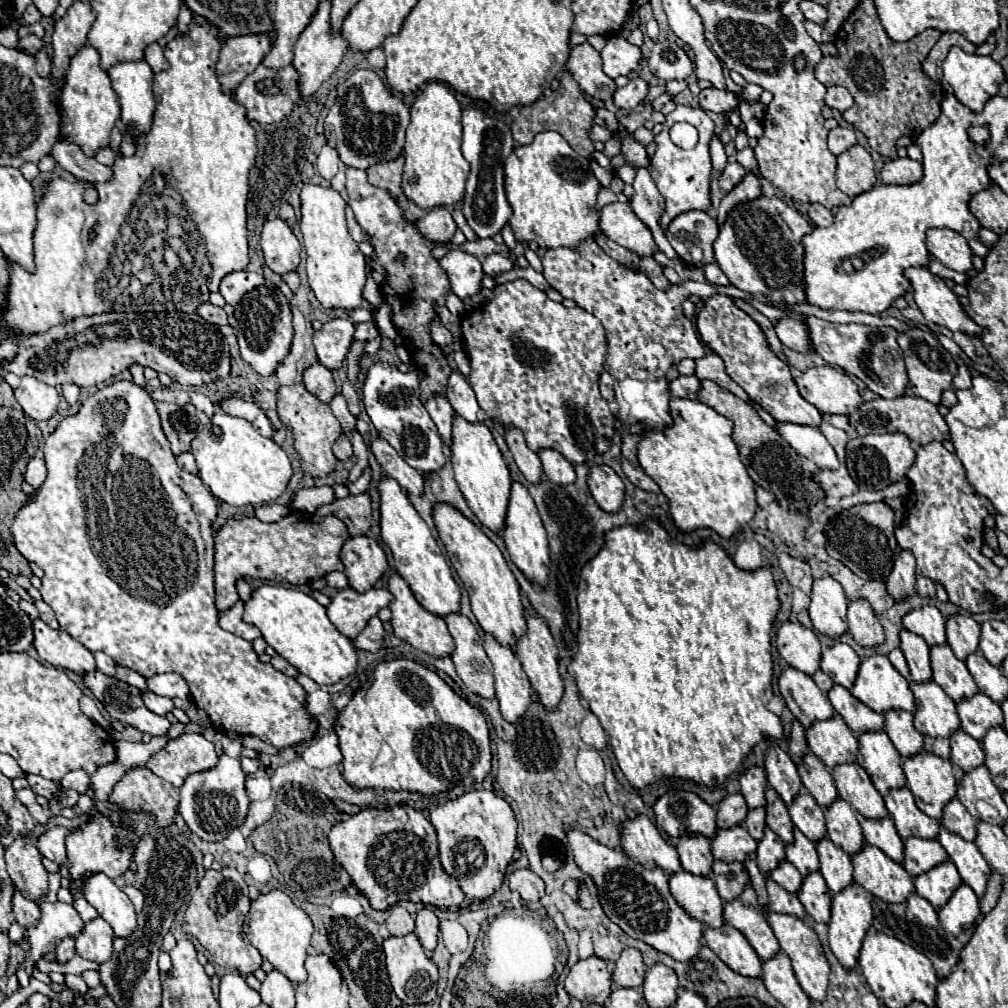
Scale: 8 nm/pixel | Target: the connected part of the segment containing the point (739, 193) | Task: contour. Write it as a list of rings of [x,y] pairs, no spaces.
[[[748,172],[744,176],[744,180],[732,190],[728,192],[722,202],[720,202],[720,208],[718,208],[718,226],[724,224],[726,220],[726,214],[736,206],[736,204],[742,204],[742,202],[750,202],[750,200],[756,200],[760,196],[760,176],[754,176],[752,172]]]

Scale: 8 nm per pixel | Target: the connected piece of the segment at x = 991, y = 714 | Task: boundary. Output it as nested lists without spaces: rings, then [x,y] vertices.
[[[980,692],[974,694],[970,700],[958,702],[956,710],[962,722],[962,730],[966,734],[972,734],[972,738],[976,740],[982,740],[992,726],[1002,726],[1004,722],[1000,706]]]

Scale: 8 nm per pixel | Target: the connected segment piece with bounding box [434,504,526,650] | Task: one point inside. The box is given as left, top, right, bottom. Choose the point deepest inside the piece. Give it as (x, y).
(494, 594)

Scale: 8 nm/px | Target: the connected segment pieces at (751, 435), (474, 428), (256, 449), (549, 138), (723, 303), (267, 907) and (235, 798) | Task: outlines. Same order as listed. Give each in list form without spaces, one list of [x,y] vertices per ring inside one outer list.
[[[702,380],[702,388],[698,392],[698,400],[734,422],[732,438],[734,438],[734,442],[736,442],[736,446],[740,450],[742,462],[744,462],[750,478],[758,486],[762,486],[768,492],[772,492],[776,502],[780,502],[780,504],[786,502],[796,512],[804,514],[804,512],[810,512],[816,502],[824,500],[824,492],[820,490],[820,484],[814,482],[810,478],[810,474],[802,470],[802,462],[800,462],[796,450],[792,450],[792,446],[776,430],[772,430],[758,416],[758,412],[752,406],[748,406],[744,400],[736,398],[732,392],[724,390],[722,386],[718,386],[712,380]]]
[[[454,416],[454,430],[452,430],[452,466],[456,474],[456,482],[460,486],[460,492],[466,498],[466,504],[476,514],[476,518],[490,528],[492,532],[504,530],[504,514],[508,508],[510,498],[510,472],[508,466],[490,434],[490,430],[476,422],[470,424],[460,416]]]
[[[222,410],[214,412],[208,426],[192,442],[192,454],[200,470],[200,480],[218,500],[232,506],[274,502],[286,490],[292,476],[288,456],[274,440],[260,436],[246,420],[228,416]]]
[[[540,132],[534,142],[528,146],[518,146],[506,158],[504,166],[506,178],[506,196],[514,214],[510,218],[510,226],[514,230],[516,240],[530,242],[536,240],[540,248],[578,248],[586,238],[594,238],[600,234],[600,214],[596,210],[596,196],[600,190],[600,182],[592,174],[590,162],[572,150],[572,146],[558,132]]]
[[[724,294],[706,298],[702,310],[696,316],[696,326],[702,336],[702,342],[708,344],[724,360],[728,376],[734,382],[738,382],[748,392],[748,396],[758,406],[762,406],[774,420],[802,424],[802,426],[820,426],[822,414],[800,396],[790,376],[788,364],[782,362],[770,350],[760,326],[746,312],[742,312],[732,302],[732,298]]]
[[[270,890],[268,894],[260,894],[244,920],[244,932],[250,944],[268,960],[276,970],[280,970],[292,984],[300,984],[306,978],[306,948],[312,938],[312,922],[304,910],[294,906],[294,902],[282,890]]]
[[[222,754],[216,768],[206,770],[206,772],[196,772],[186,778],[184,786],[180,788],[178,814],[184,818],[188,828],[198,838],[208,840],[208,842],[220,842],[234,828],[242,826],[242,822],[248,814],[248,804],[250,804],[250,800],[246,798],[244,772],[240,768],[240,762],[236,758]]]

